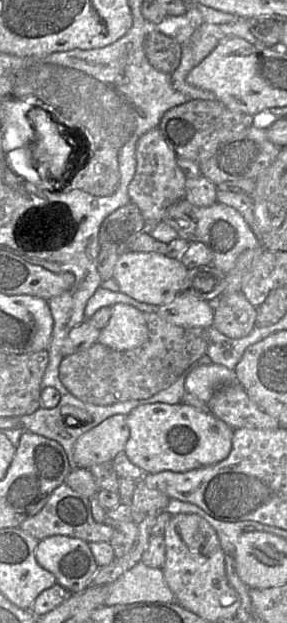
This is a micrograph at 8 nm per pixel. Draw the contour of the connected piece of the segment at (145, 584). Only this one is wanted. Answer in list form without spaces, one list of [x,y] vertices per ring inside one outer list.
[[[140,561],[108,585],[105,606],[176,602],[173,592],[165,582],[162,569],[148,567]]]

